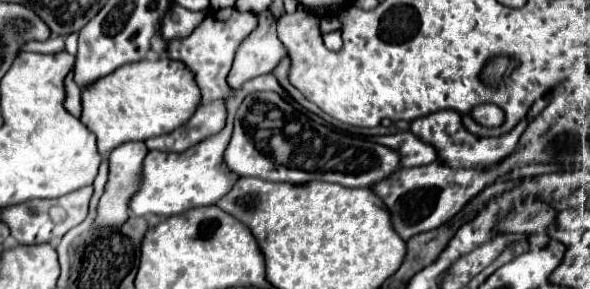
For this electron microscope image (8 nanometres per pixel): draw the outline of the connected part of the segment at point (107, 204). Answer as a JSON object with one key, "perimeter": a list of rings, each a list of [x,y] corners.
{"perimeter":[[[125,143],[109,153],[109,181],[99,199],[99,217],[93,227],[119,225],[129,219],[127,201],[139,185],[143,157],[147,155],[145,143]]]}

